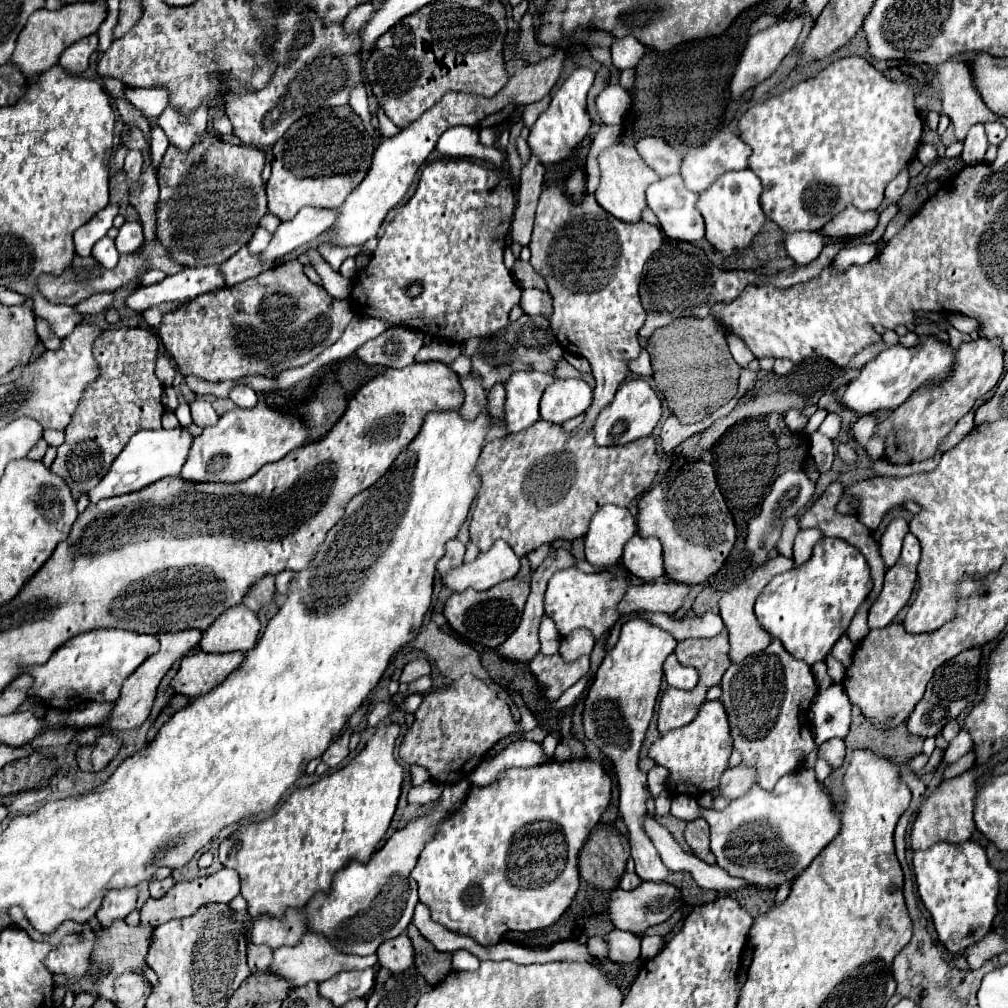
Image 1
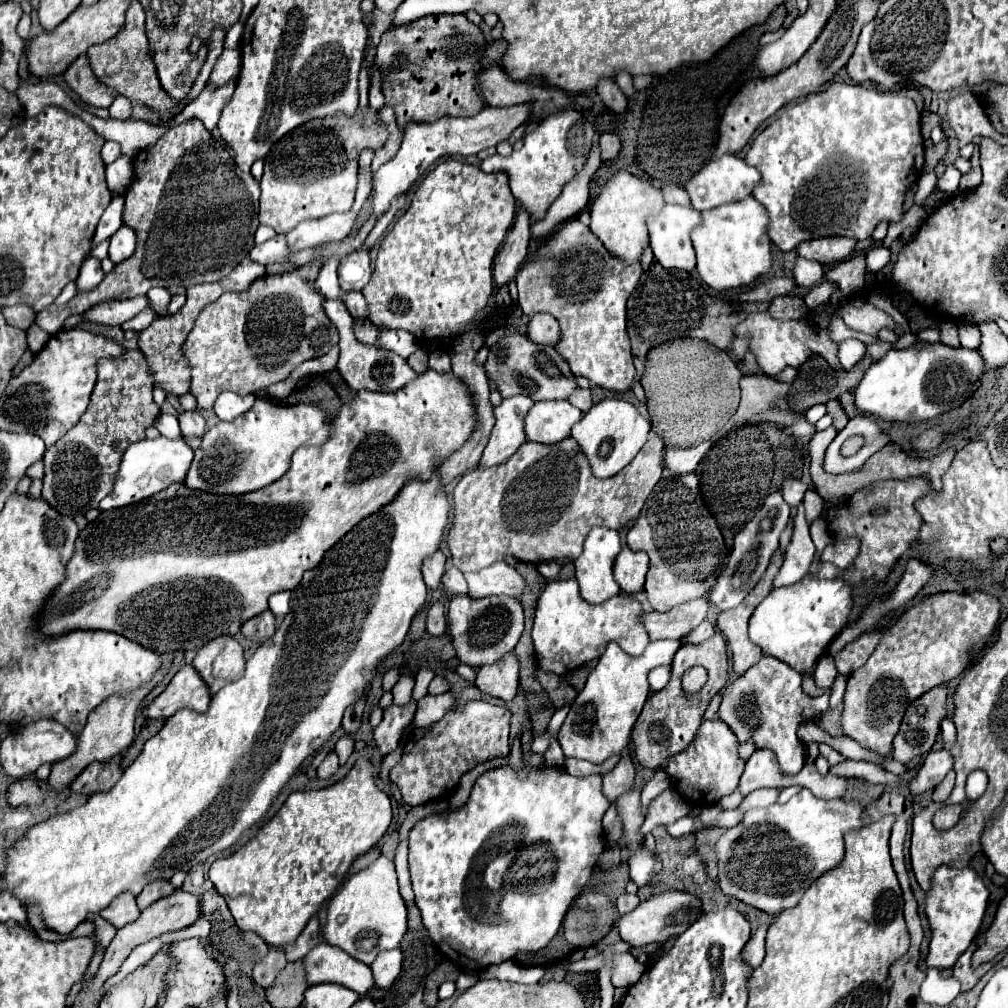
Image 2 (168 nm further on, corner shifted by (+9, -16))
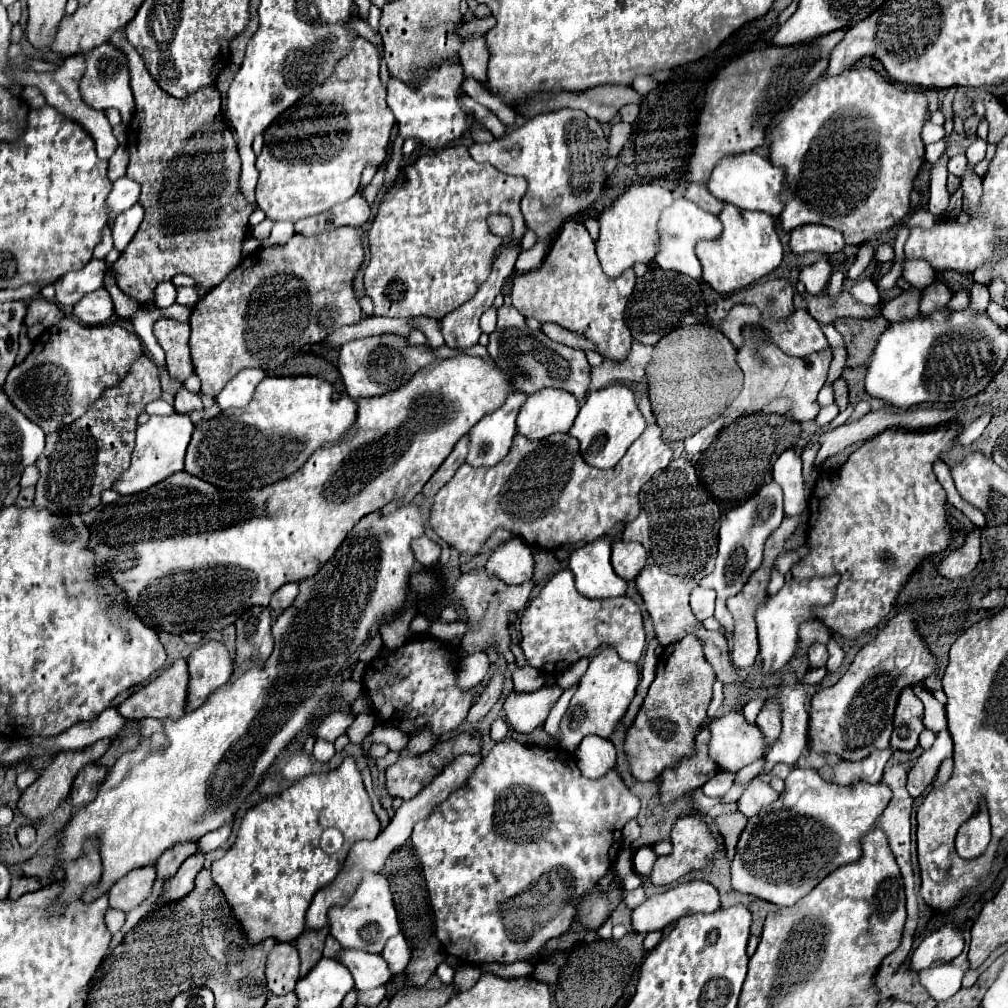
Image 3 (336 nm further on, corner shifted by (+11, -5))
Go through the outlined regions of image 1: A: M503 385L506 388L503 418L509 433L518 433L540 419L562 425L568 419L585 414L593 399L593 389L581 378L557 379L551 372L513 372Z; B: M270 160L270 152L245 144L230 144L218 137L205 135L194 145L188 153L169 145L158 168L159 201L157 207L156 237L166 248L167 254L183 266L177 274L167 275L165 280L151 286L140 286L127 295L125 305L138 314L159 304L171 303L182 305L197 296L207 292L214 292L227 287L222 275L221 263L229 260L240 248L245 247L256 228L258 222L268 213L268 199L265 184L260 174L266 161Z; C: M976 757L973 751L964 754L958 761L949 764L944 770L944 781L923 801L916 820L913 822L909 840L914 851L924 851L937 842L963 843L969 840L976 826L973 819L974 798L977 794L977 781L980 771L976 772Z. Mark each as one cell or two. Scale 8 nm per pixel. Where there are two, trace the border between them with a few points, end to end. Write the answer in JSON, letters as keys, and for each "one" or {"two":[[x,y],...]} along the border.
{"A":{"two":[[556,378],[543,390],[540,396],[538,412],[541,418]]},"B":{"two":[[220,264],[210,263],[183,267]]},"C":{"two":[[975,768],[967,769],[954,777],[945,779]]}}

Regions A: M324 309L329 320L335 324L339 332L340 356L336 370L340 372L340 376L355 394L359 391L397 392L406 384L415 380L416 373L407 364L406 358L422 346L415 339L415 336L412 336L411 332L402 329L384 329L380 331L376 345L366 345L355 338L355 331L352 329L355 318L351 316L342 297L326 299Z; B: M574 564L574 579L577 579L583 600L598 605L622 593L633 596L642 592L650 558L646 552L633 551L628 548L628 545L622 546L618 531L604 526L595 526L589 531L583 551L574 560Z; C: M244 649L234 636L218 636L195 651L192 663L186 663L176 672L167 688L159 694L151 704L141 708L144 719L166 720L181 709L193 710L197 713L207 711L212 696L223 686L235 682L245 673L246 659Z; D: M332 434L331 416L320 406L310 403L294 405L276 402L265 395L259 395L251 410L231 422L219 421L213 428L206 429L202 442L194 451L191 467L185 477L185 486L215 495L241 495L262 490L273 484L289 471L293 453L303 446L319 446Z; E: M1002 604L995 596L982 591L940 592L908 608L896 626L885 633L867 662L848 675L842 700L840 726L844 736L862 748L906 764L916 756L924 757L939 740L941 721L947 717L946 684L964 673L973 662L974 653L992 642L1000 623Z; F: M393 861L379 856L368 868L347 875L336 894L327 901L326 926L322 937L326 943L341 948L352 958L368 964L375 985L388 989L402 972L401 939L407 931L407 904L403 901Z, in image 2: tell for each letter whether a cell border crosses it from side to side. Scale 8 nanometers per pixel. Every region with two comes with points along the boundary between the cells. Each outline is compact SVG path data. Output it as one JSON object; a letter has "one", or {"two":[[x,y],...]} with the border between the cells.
{"A":{"two":[[375,346],[391,349],[405,359]]},"B":{"two":[[622,546],[612,565],[614,579],[622,592]]},"C":{"two":[[191,664],[202,680],[212,695]]},"D":"one","E":{"two":[[944,685],[939,684],[925,691],[906,708],[899,729],[892,740],[890,756]]},"F":{"two":[[397,948],[382,950],[369,964]]}}

